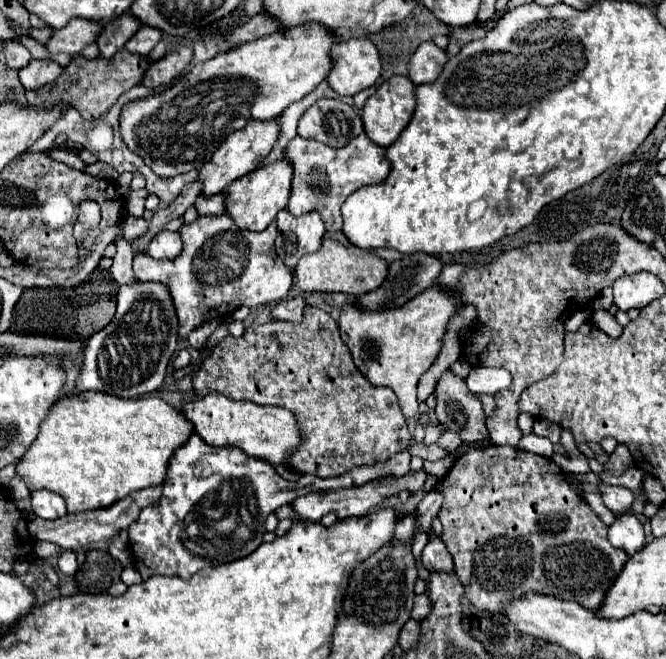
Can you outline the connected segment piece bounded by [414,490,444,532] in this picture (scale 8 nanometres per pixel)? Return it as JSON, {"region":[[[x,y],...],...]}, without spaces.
{"region":[[[428,492],[424,498],[422,498],[422,502],[418,504],[418,508],[416,508],[416,514],[418,514],[418,522],[416,522],[416,528],[414,528],[414,532],[420,528],[420,530],[424,530],[424,532],[430,532],[430,528],[432,528],[432,520],[436,518],[436,514],[438,514],[438,510],[440,510],[440,504],[442,504],[442,494],[440,492]]]}

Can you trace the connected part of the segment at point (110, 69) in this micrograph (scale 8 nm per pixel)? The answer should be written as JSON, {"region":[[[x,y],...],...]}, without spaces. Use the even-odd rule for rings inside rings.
{"region":[[[122,48],[112,60],[104,60],[104,58],[86,60],[78,56],[64,68],[58,82],[52,82],[50,86],[42,86],[40,90],[26,90],[26,98],[30,106],[38,106],[38,108],[50,108],[54,104],[72,106],[74,110],[80,112],[84,120],[92,122],[102,118],[122,92],[136,86],[142,80],[142,74],[146,72],[146,68],[148,68],[148,62],[142,56],[128,52],[126,48]]]}

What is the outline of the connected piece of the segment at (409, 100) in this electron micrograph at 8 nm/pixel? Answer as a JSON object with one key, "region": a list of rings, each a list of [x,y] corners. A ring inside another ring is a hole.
{"region":[[[392,76],[390,80],[382,82],[380,88],[366,100],[366,104],[362,108],[362,122],[364,122],[364,132],[372,142],[388,148],[400,136],[400,132],[408,126],[408,122],[414,114],[414,108],[416,108],[414,90],[416,90],[416,86],[414,86],[414,82],[410,82],[410,78]]]}

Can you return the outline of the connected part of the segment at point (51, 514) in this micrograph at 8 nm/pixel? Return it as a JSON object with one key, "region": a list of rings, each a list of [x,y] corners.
{"region":[[[36,490],[32,494],[32,512],[44,520],[56,520],[66,516],[66,502],[50,490]]]}

